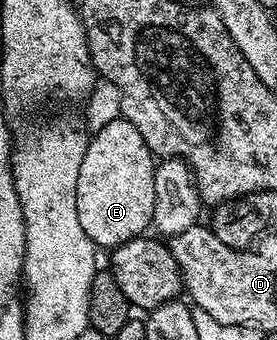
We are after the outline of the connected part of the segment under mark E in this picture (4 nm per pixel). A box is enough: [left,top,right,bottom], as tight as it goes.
[76,118,156,250]

